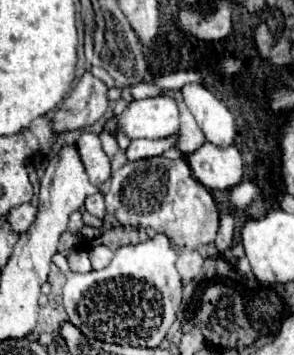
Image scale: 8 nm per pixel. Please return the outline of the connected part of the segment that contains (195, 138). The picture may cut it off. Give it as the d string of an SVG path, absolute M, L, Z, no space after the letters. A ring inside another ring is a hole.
M172 89L172 91L164 91L162 95L172 97L180 107L180 131L178 131L180 135L178 135L178 141L176 141L176 149L182 151L184 155L196 151L204 143L204 133L198 127L198 123L194 121L192 113L188 111L188 107L186 107L186 103L182 99L182 93L178 89Z

